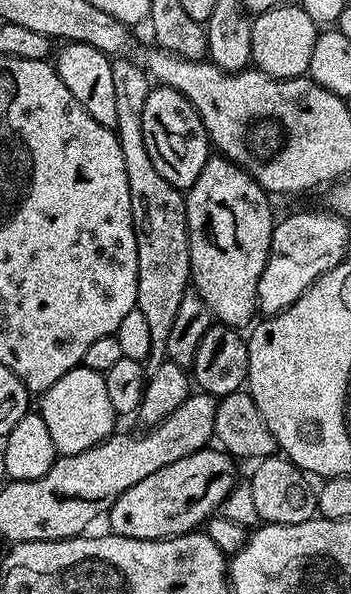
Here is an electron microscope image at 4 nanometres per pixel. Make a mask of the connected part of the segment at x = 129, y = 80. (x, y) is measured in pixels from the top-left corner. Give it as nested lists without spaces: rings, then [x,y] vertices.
[[[127,58],[113,63],[113,87],[117,102],[117,126],[113,129],[125,158],[125,178],[129,178],[129,206],[133,214],[133,234],[137,238],[138,302],[136,309],[144,315],[149,327],[150,353],[146,367],[152,371],[167,357],[170,327],[181,306],[181,298],[189,290],[191,259],[187,233],[187,202],[184,193],[174,188],[153,166],[145,147],[145,130],[141,130],[141,114],[145,114],[145,98],[153,84],[138,63]]]

